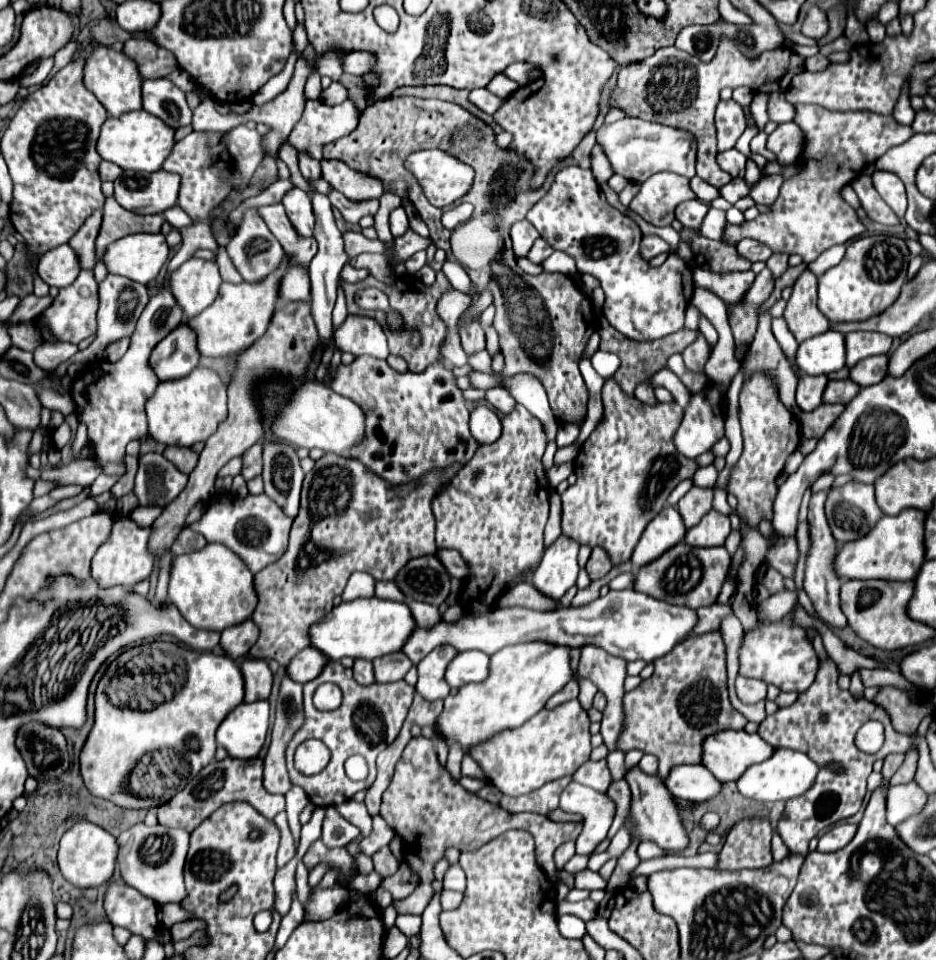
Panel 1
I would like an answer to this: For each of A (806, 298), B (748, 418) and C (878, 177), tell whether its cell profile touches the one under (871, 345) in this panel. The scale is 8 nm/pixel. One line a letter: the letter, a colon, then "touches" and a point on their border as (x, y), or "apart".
A: apart
B: apart
C: apart

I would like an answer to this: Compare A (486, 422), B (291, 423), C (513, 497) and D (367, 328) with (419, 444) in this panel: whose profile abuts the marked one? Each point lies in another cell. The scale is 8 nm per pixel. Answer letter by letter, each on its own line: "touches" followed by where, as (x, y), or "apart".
A: touches (470, 431)
B: touches (359, 407)
C: touches (473, 454)
D: touches (371, 357)

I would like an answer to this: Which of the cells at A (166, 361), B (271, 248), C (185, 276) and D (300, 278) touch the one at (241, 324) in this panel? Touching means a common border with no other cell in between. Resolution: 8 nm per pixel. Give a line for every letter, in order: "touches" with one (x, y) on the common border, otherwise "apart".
A: touches (196, 336)
B: touches (266, 275)
C: touches (210, 305)
D: touches (280, 283)

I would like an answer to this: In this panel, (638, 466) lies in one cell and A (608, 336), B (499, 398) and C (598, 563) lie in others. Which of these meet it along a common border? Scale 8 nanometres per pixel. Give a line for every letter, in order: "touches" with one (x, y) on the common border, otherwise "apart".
A: touches (620, 387)
B: apart
C: touches (606, 554)

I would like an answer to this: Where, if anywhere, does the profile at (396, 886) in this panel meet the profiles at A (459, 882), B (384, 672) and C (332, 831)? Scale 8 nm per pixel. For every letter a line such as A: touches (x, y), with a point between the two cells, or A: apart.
A: apart
B: apart
C: apart

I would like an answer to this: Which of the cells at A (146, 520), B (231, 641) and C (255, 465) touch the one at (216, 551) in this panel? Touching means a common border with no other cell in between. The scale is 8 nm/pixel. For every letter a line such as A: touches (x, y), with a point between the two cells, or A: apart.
A: apart
B: touches (235, 624)
C: apart

